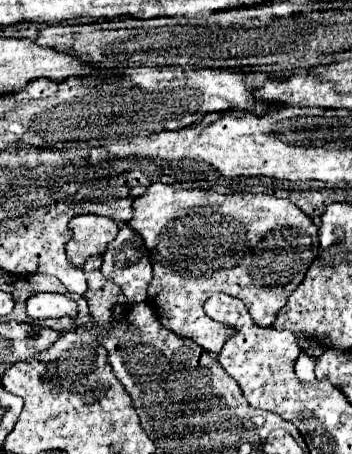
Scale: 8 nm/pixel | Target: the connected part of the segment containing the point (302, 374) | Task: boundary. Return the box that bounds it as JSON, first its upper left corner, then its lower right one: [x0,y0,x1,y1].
[296,352,316,382]

